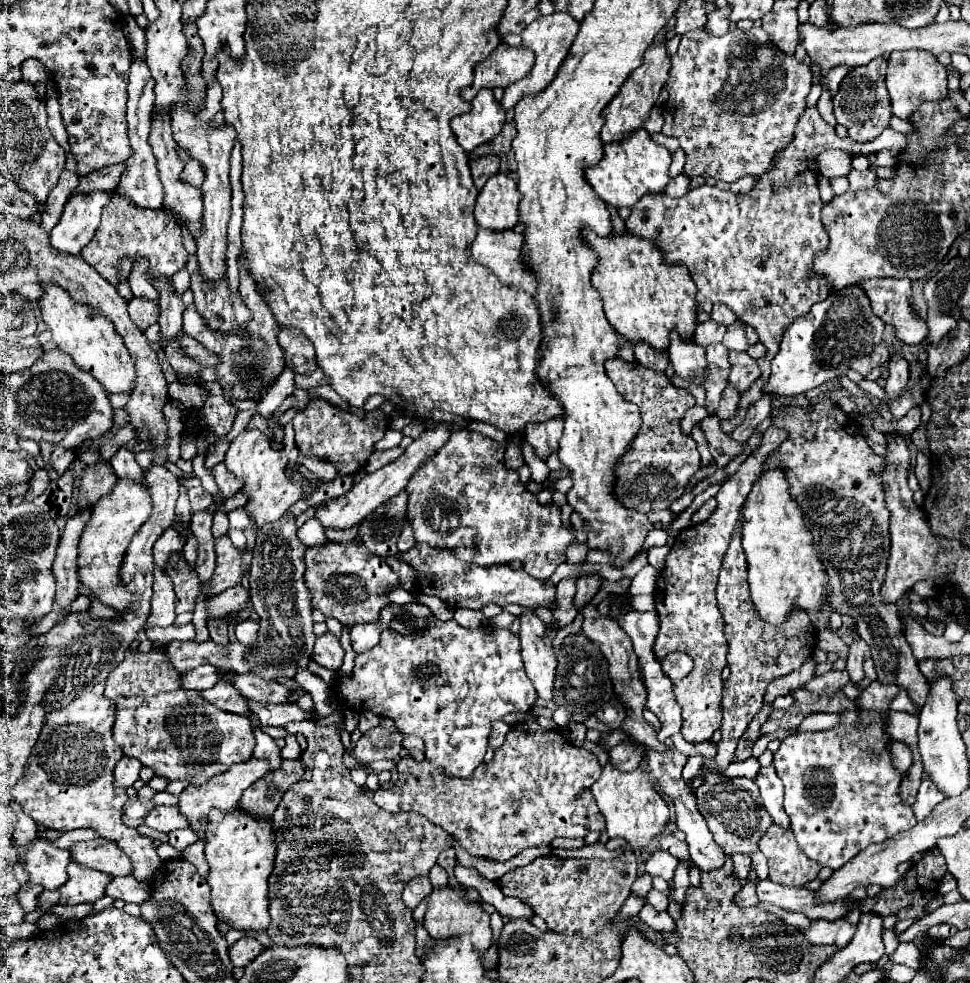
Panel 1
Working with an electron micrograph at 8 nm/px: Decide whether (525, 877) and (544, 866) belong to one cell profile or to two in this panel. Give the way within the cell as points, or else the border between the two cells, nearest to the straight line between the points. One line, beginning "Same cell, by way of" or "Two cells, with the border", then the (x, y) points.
Same cell, by way of (543, 860)

